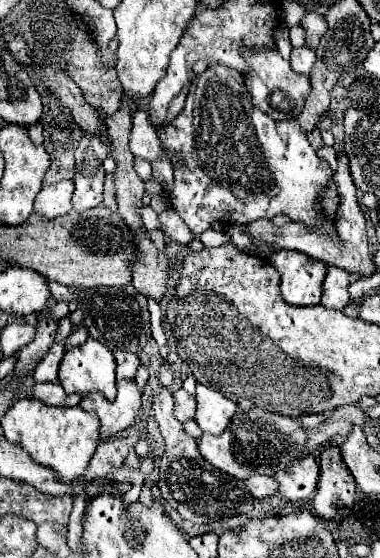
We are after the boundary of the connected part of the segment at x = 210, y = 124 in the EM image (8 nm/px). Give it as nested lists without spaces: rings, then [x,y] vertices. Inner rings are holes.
[[[212,65],[198,75],[184,111],[174,123],[160,127],[158,137],[168,151],[178,151],[186,159],[186,169],[174,169],[170,203],[194,235],[206,231],[212,219],[248,225],[278,213],[334,233],[318,205],[318,195],[332,177],[330,165],[316,155],[296,121],[274,121],[252,105],[238,71]]]

